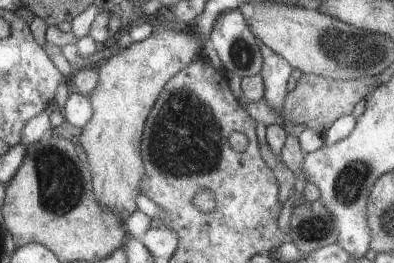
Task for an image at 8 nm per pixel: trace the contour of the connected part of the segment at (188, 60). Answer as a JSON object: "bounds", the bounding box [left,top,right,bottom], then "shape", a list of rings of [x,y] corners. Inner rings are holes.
{"bounds":[76,18,202,222],"shape":[[[161,18],[150,37],[134,42],[130,48],[117,51],[97,65],[97,87],[88,95],[93,107],[90,121],[76,137],[86,152],[92,168],[92,185],[99,204],[117,214],[122,222],[138,210],[136,195],[145,177],[142,156],[144,129],[155,101],[168,80],[200,58],[202,43],[187,34],[183,26],[170,25]]]}

